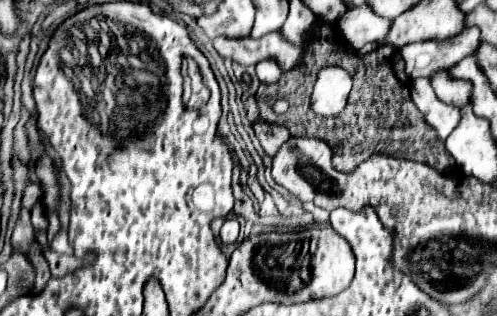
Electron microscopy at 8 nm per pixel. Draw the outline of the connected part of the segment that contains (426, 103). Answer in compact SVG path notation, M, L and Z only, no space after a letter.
M428 77L412 79L412 83L410 83L410 99L418 107L418 111L426 117L426 121L436 129L440 139L446 139L460 121L460 109L442 103L434 95L434 89L430 87Z

